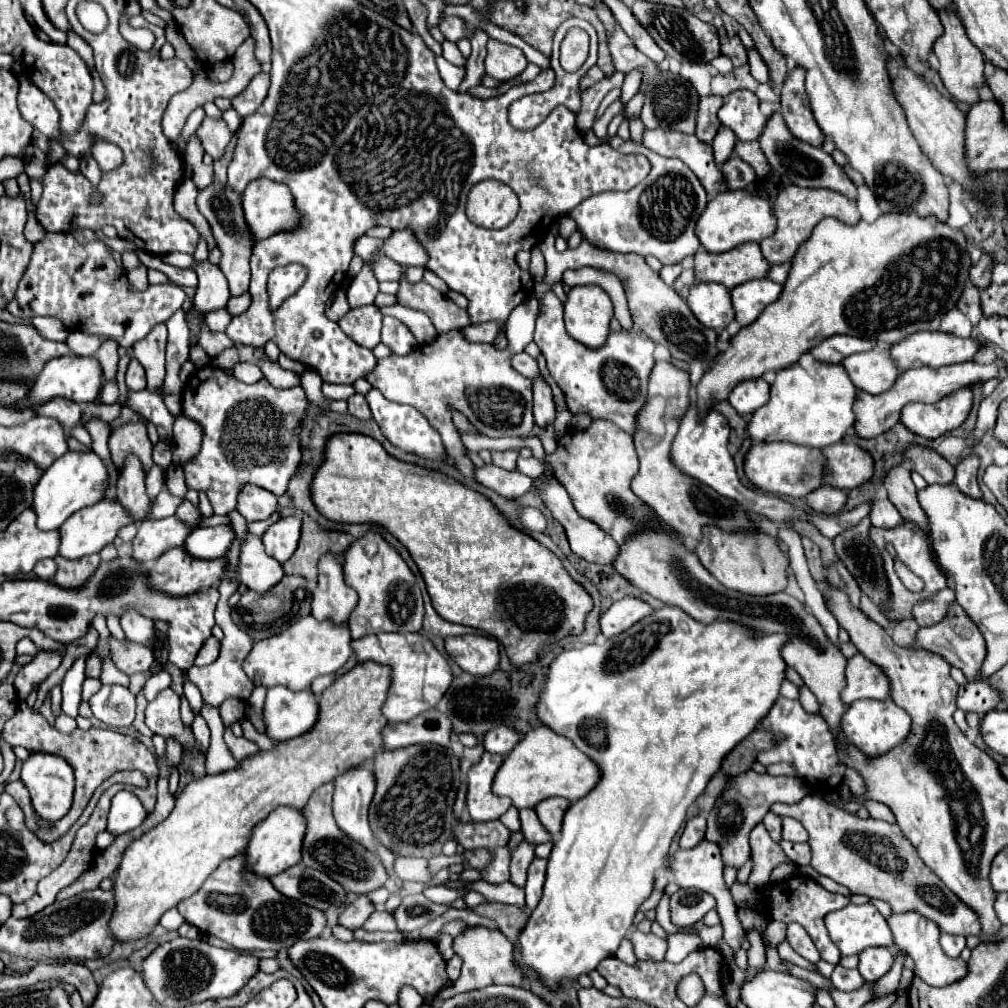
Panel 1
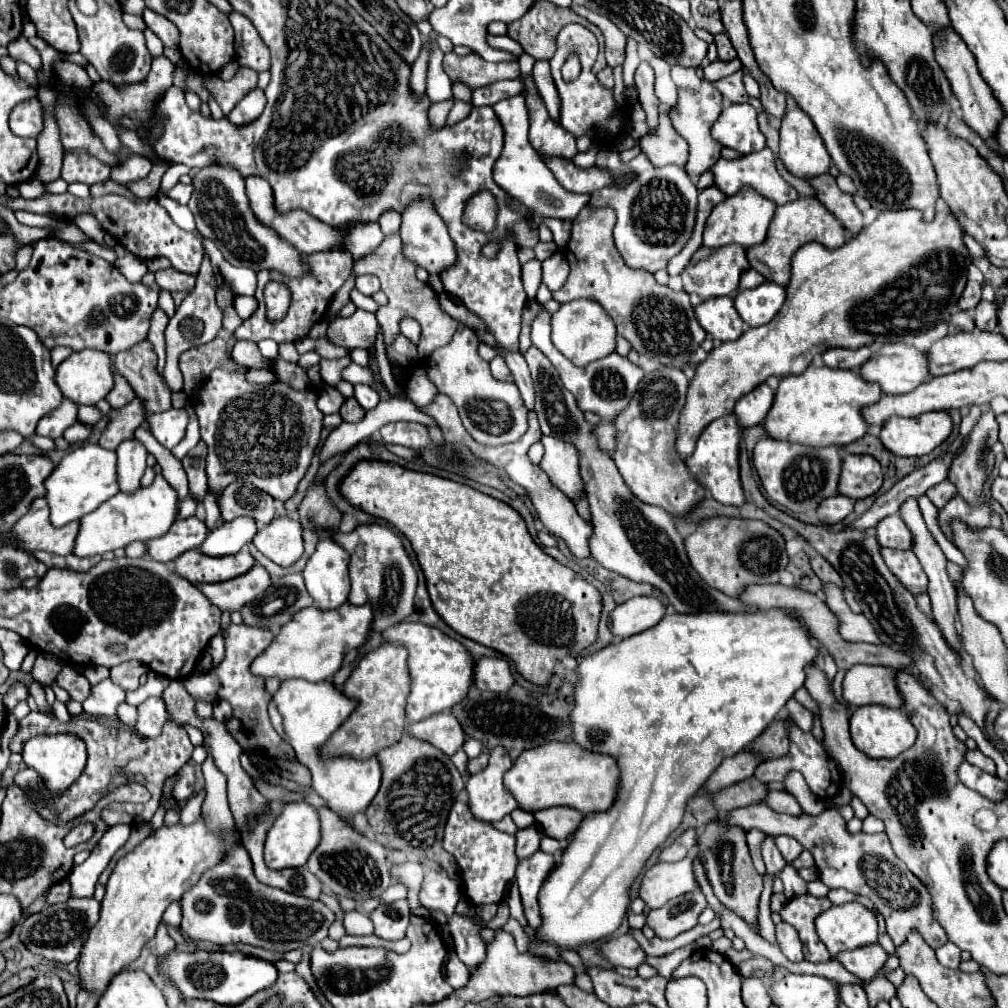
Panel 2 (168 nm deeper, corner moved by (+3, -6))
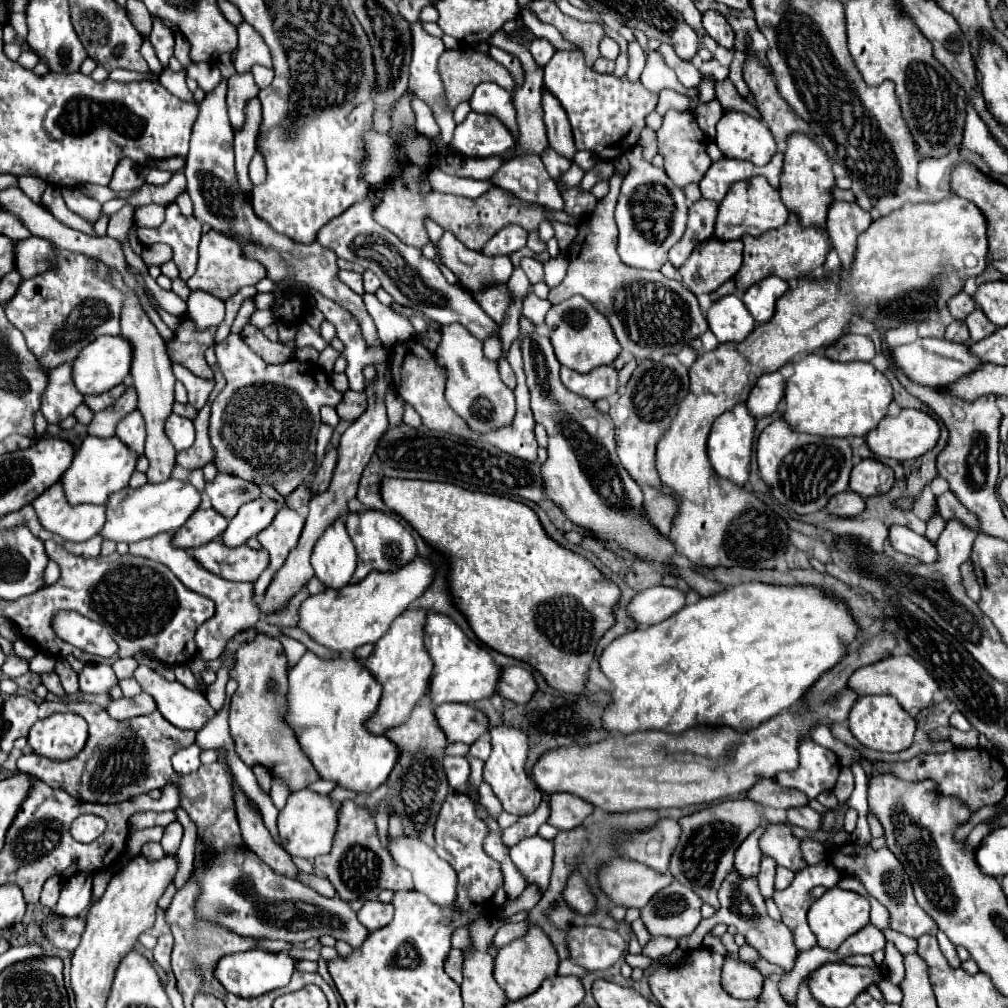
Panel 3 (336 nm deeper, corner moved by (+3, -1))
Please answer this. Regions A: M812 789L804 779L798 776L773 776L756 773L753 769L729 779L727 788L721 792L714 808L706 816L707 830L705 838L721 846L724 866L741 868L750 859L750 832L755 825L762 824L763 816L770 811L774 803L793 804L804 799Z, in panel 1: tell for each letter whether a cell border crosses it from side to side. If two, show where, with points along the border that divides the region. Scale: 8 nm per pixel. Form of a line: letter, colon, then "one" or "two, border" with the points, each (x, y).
A: one

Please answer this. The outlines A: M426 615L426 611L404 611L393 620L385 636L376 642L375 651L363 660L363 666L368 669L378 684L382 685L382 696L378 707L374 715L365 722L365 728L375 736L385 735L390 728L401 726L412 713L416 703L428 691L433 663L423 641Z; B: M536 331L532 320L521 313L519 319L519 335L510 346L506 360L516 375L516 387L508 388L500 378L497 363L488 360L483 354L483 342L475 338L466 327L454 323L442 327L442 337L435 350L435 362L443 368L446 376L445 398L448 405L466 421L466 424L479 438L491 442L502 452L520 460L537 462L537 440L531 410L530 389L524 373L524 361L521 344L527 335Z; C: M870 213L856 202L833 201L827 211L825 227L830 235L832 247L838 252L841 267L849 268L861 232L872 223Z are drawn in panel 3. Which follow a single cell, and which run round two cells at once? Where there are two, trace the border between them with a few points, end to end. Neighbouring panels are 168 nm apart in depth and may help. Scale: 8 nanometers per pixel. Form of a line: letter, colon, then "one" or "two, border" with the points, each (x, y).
A: one
B: two, border (513, 389), (516, 406), (513, 420), (493, 431), (478, 436)
C: one

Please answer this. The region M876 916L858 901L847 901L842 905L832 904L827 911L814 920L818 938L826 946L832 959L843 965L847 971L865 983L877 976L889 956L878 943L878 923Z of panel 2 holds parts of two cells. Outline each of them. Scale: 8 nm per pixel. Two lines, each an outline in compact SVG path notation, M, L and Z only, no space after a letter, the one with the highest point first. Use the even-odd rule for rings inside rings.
M858 901L832 904L814 920L818 938L831 956L878 942L876 916Z
M878 942L837 953L836 956L832 957L833 960L842 964L843 968L865 983L871 981L882 971L882 967L888 958L888 953Z

